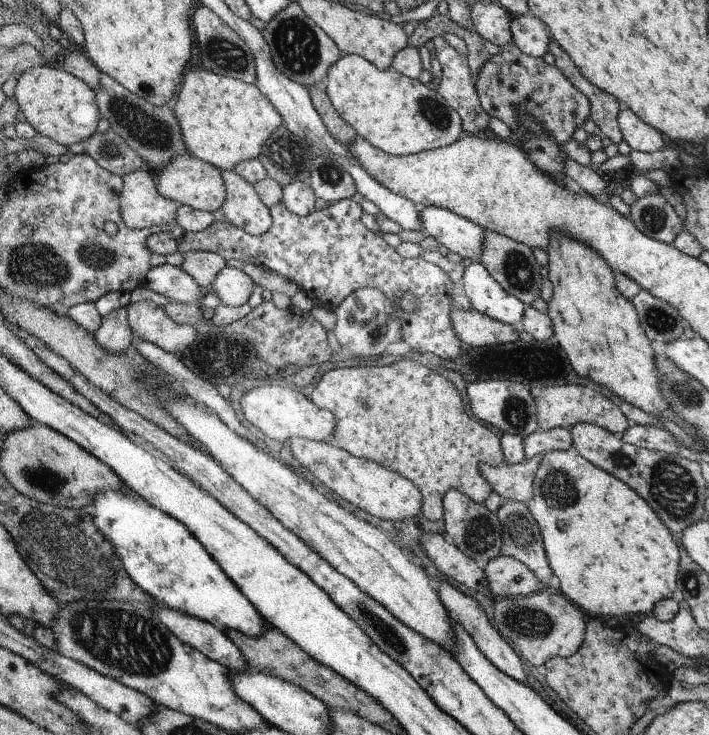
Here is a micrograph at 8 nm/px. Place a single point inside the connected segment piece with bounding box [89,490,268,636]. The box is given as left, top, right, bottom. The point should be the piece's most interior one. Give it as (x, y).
(160, 554)

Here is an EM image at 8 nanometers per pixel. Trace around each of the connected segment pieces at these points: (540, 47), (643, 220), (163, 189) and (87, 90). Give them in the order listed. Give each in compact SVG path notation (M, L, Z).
M532 14L512 16L510 32L513 44L526 55L543 57L549 52L549 29Z
M660 193L640 197L630 206L631 222L640 233L649 238L673 245L676 236L685 229L682 219L678 216L674 207Z
M185 154L160 167L162 170L156 175L156 178L159 194L164 198L210 213L223 208L226 201L226 190L222 176L220 176L221 171L212 164L208 164L194 155Z
M54 62L30 68L17 80L14 99L26 121L39 136L69 148L72 144L84 142L94 135L98 120L102 120L102 117L98 112L97 95L88 84L65 72Z

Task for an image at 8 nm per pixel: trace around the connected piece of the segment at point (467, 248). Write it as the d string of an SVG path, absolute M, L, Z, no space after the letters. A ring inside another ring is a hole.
M432 205L424 208L420 212L420 220L424 224L424 232L426 236L432 236L439 243L439 248L456 259L470 258L478 261L482 256L482 246L484 246L484 229L481 225L475 224L465 217L458 216L454 212L447 209L439 208Z

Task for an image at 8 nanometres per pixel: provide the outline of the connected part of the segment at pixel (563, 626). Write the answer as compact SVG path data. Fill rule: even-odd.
M542 590L528 596L499 598L494 608L495 630L515 652L538 668L554 657L572 656L583 646L587 616L559 590Z

